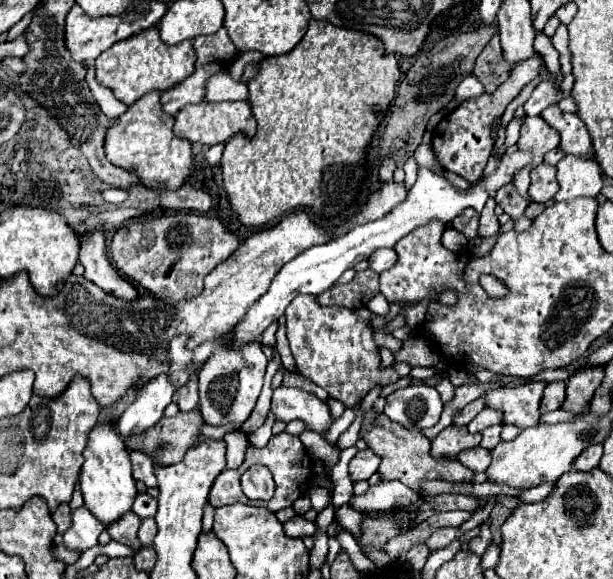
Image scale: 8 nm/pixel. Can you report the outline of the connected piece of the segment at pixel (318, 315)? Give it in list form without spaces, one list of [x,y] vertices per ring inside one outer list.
[[[297,296],[285,310],[285,320],[299,374],[327,390],[331,398],[343,402],[347,408],[355,408],[371,388],[399,380],[393,366],[381,368],[371,322],[355,316],[353,310],[345,306],[319,306],[315,296]]]

